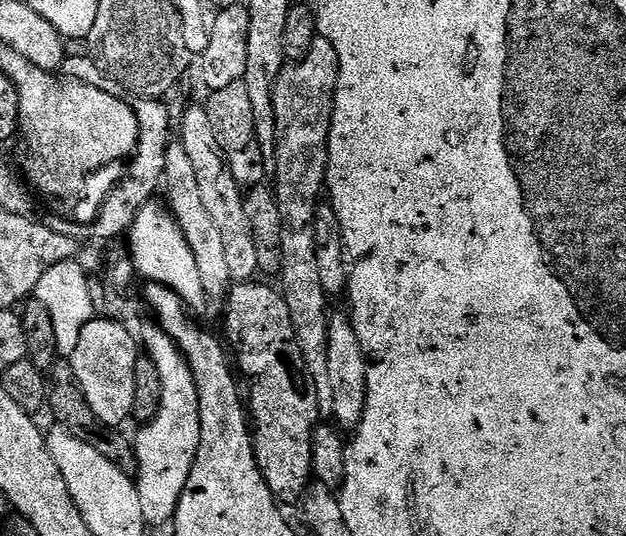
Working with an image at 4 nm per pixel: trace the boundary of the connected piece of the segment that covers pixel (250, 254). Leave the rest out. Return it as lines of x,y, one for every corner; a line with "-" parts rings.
202,104
191,105
183,113
183,126
178,126
181,144
193,162
193,171
197,171
197,183
201,190
201,199
220,231
225,246
225,256
229,266
232,282
250,281
259,273
257,261
257,243
253,239
253,227
249,227
249,215
245,215
243,202
244,190
233,179
233,171
229,171
227,156
217,143
217,131
209,119
206,108

